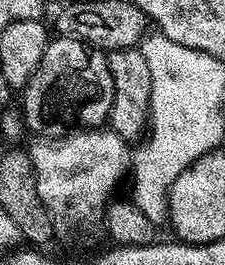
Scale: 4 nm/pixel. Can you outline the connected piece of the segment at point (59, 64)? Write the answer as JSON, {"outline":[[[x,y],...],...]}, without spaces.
{"outline":[[[59,35],[48,40],[45,55],[41,55],[41,63],[37,66],[37,71],[33,71],[29,83],[21,90],[23,96],[21,120],[24,126],[28,130],[32,129],[39,139],[58,139],[68,131],[97,129],[108,124],[114,94],[113,75],[109,71],[107,53],[102,49],[95,49],[86,41]]]}

